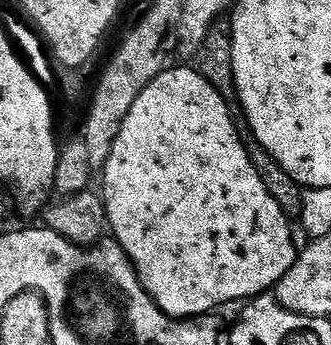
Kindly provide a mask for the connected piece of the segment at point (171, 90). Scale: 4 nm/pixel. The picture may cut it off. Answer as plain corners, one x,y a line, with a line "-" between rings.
167,67
154,81
136,98
132,110
128,110
128,118
124,118
124,126
120,126
120,134
116,134
116,142
112,146
112,154
108,154
108,162
102,176
102,188
100,195
106,202
106,219
109,231
114,232
118,239
117,247
128,254
128,258
134,263
134,269
138,271
138,281
144,286
144,290
164,310
164,314
173,316
176,320
189,321
191,318
202,318
207,314
214,314
217,308
225,304
234,304
237,300
249,301
251,298
269,293
277,289
280,278
292,270
296,262
300,248
294,245
294,232
290,229
291,217
280,210
280,202
268,194
268,186
260,178
256,166
250,157
250,149
247,141
242,141
238,128
234,125
235,117
230,111
230,105
220,98
220,94
210,85
202,73
190,68

